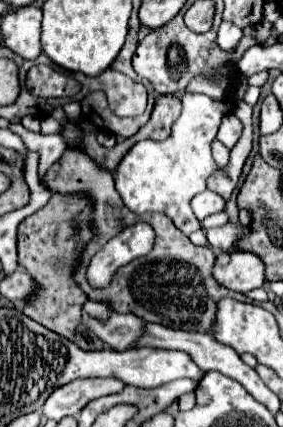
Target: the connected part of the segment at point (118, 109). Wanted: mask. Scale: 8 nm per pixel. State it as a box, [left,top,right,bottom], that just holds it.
[73,67,149,117]

